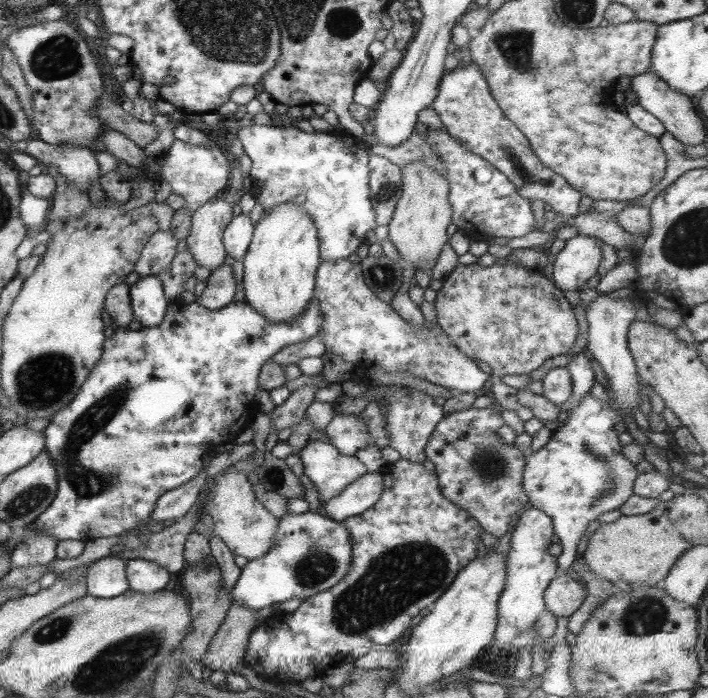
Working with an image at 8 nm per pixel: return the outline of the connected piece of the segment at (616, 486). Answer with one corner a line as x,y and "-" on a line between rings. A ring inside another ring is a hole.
585,392
585,396
581,396
581,400
579,400
579,404
575,404
573,408
567,410
567,418
563,425
553,430
547,443
537,452
527,456
525,460
521,488
527,496
528,504
551,518
553,532
561,546
561,553
556,555
555,576
561,576
565,574
567,568
571,568
571,563
577,556
577,543
583,536
587,523
597,519
603,512
618,510
627,497
632,494
633,481
638,474
635,465
621,454
622,446
617,439
618,434
613,430
613,426
618,420
619,416
609,406
608,401
601,401
589,392

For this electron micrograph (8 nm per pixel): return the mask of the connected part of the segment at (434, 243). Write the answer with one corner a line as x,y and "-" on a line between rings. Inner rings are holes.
411,161
400,168
402,191
397,200
388,236
386,237
400,258
409,263
413,270
423,266
423,261
435,262
446,242
446,228
450,224
451,206
448,202
449,184
433,168
423,161

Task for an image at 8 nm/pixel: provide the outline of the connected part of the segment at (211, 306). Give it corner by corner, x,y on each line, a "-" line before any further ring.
221,264
209,273
197,304
209,311
224,308
233,302
235,289
237,289
237,284
233,278
232,268

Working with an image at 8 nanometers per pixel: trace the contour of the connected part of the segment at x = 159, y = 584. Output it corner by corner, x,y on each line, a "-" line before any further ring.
143,559
128,560
125,565
128,588
138,593
163,591
169,573
157,563

